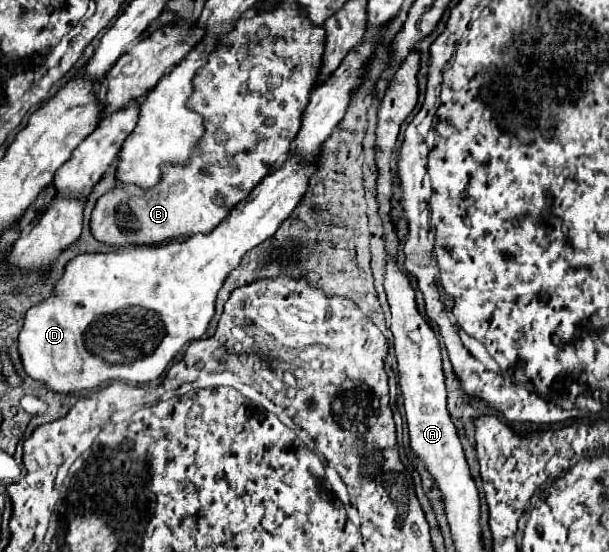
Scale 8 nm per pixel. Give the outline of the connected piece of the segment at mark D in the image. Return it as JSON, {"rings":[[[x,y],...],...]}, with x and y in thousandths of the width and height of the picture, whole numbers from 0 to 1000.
{"rings":[[[478,284],[478,292],[468,292],[461,306],[455,306],[452,313],[438,317],[412,350],[402,364],[389,368],[373,400],[363,400],[363,408],[356,408],[346,422],[327,422],[327,426],[317,426],[304,437],[284,437],[284,440],[274,440],[268,447],[209,447],[209,451],[199,451],[199,455],[186,455],[186,458],[140,458],[140,462],[126,462],[123,469],[117,469],[107,484],[107,495],[103,502],[94,509],[90,516],[90,538],[77,542],[77,545],[67,545],[64,553],[51,556],[41,571],[41,585],[38,585],[38,596],[31,603],[31,643],[34,643],[34,658],[38,658],[38,668],[41,676],[74,697],[77,705],[90,708],[90,712],[123,712],[123,708],[153,708],[153,705],[163,705],[169,701],[172,694],[179,690],[209,690],[209,694],[241,694],[241,690],[255,690],[271,668],[274,661],[281,658],[281,650],[300,632],[300,625],[307,625],[314,614],[330,614],[330,607],[337,603],[346,574],[353,571],[353,542],[356,542],[356,531],[369,509],[369,502],[389,487],[389,480],[396,476],[396,466],[412,455],[415,447],[422,447],[425,440],[432,440],[435,433],[442,433],[452,418],[455,418],[455,408],[461,408],[481,382],[481,375],[491,368],[491,361],[498,357],[501,342],[504,342],[504,328],[507,321],[517,313],[517,284],[504,288],[504,292],[491,292],[488,284]]]}

